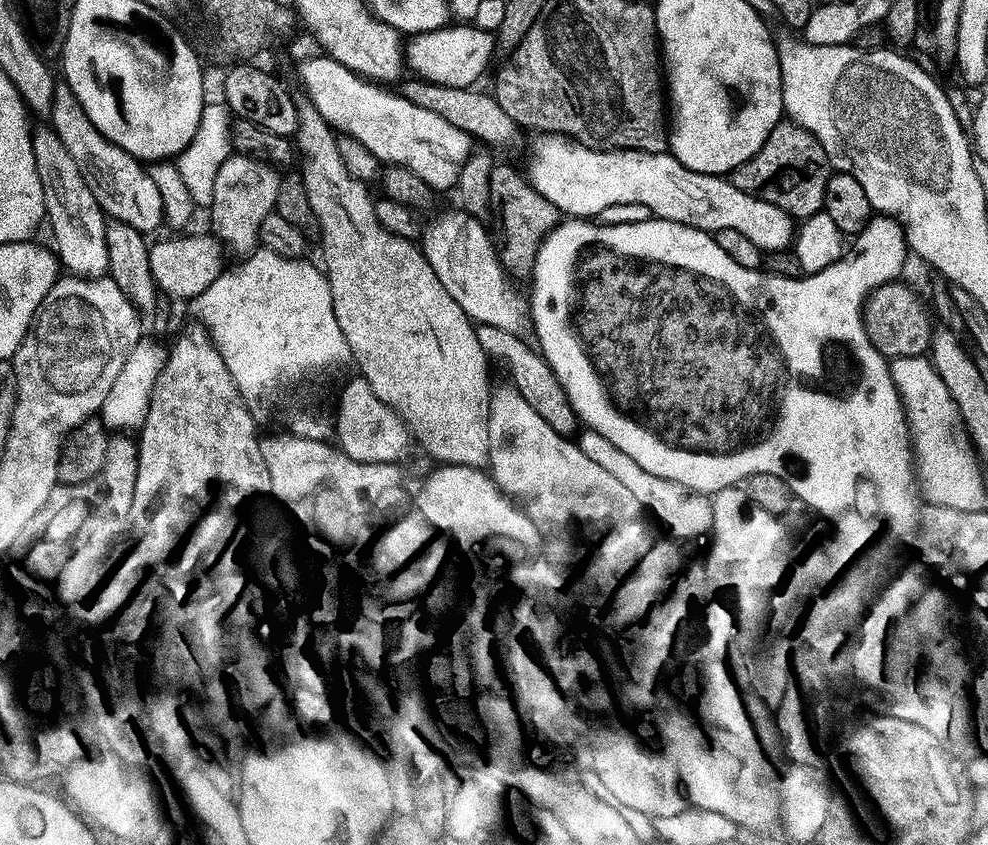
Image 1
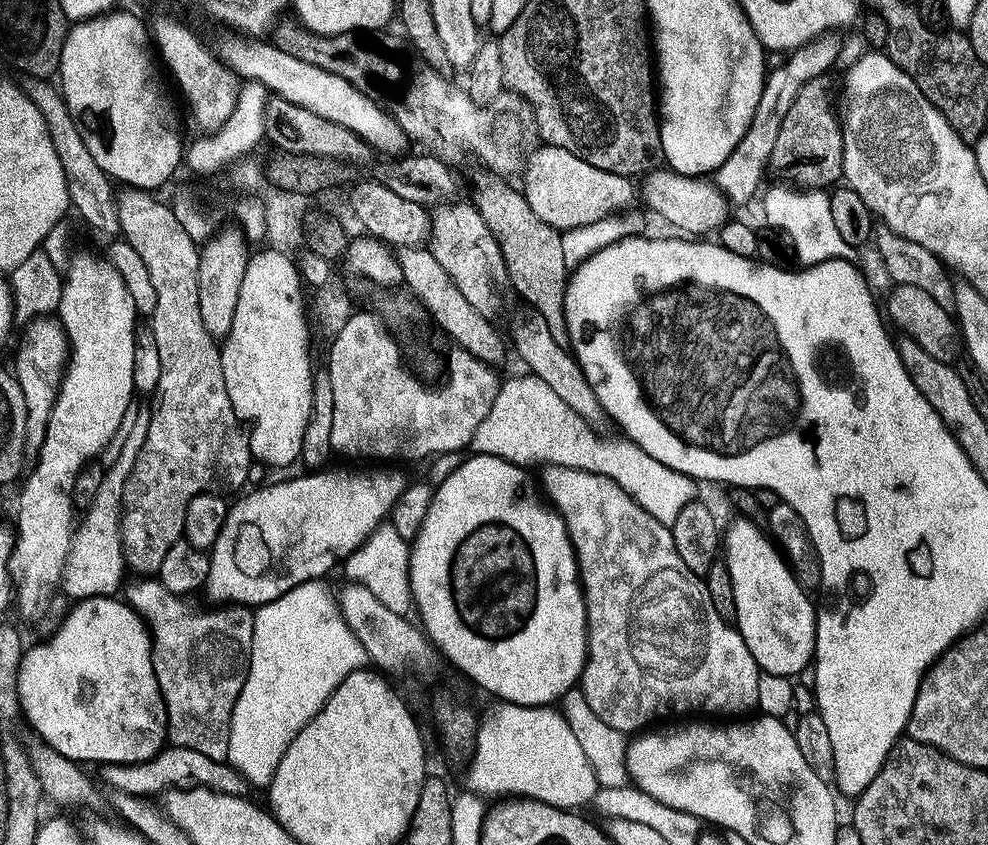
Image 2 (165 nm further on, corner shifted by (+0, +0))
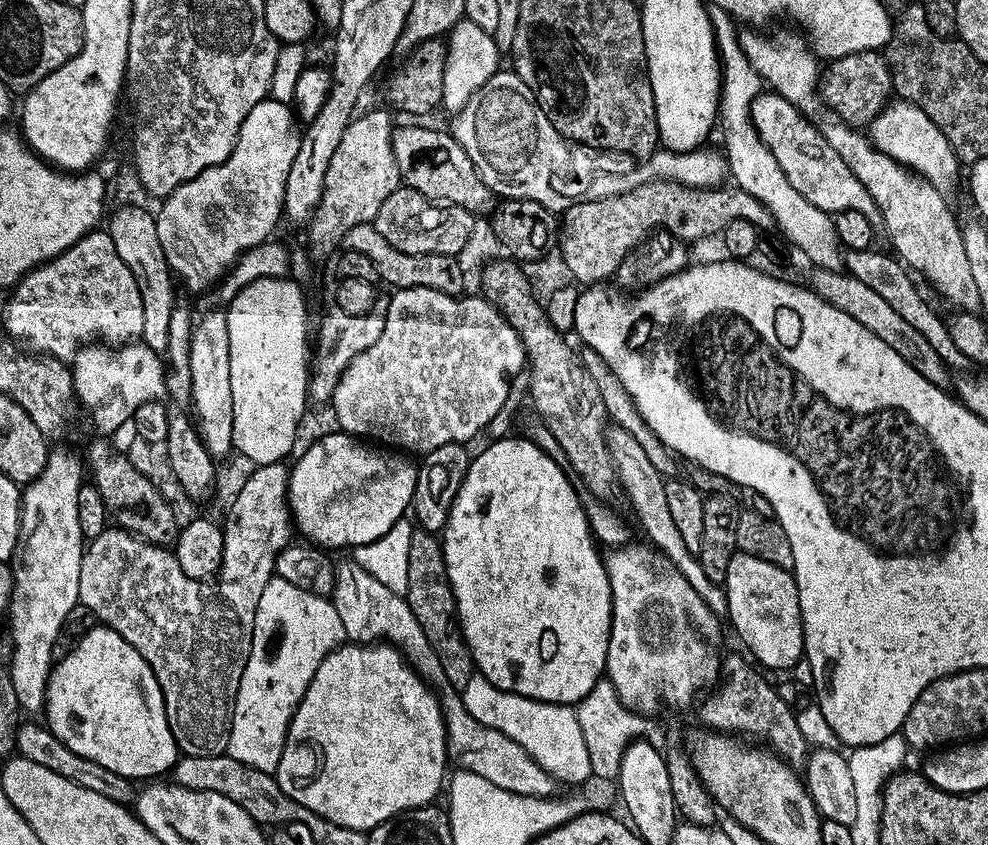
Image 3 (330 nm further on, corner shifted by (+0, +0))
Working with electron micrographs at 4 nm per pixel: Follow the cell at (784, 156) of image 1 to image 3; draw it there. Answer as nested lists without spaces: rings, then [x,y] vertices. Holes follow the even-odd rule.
[[[879,51],[855,52],[849,56],[843,56],[831,61],[822,76],[822,99],[825,105],[833,112],[843,117],[845,123],[852,125],[855,129],[863,129],[871,125],[872,119],[876,117],[890,102],[894,89],[892,86],[892,71],[888,69],[888,61]]]

